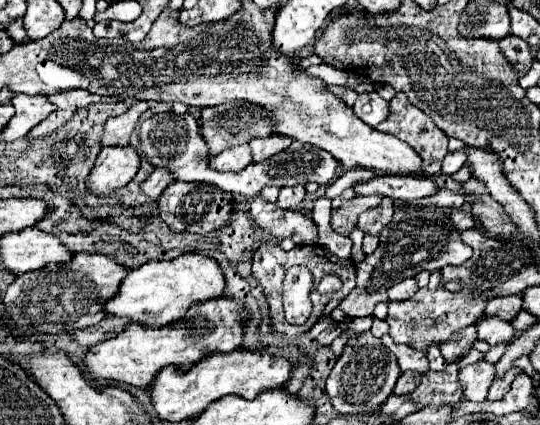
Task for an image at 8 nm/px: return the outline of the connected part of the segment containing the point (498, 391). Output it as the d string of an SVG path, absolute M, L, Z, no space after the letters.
M512 368L512 370L506 372L504 378L494 380L492 386L490 386L490 390L488 390L488 400L502 400L504 394L510 390L510 384L512 384L512 380L514 380L514 376L518 372L522 372L522 368Z

